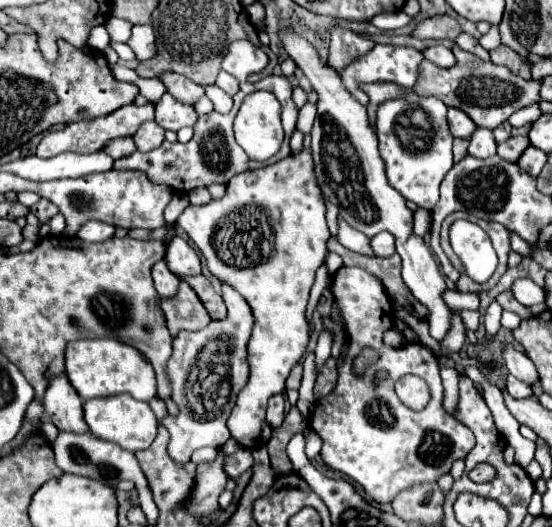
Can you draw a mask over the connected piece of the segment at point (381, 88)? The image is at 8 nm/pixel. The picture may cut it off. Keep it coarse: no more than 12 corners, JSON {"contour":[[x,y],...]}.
{"contour":[[371,83],[365,91],[371,123],[379,103],[401,95],[401,87],[391,83]]}

